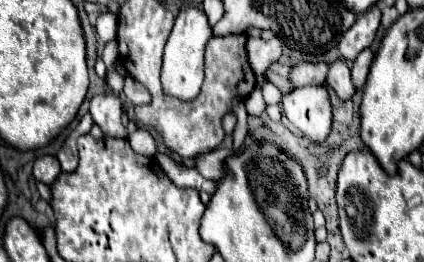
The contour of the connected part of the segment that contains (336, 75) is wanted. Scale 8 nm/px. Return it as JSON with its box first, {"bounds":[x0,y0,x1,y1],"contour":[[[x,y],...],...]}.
{"bounds":[326,60,356,100],"contour":[[[336,60],[334,64],[330,64],[330,72],[328,72],[328,80],[326,84],[336,92],[338,98],[348,100],[352,98],[352,94],[356,92],[352,78],[350,78],[350,68],[346,66],[344,60]]]}

